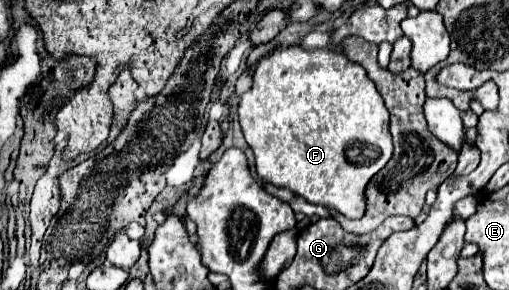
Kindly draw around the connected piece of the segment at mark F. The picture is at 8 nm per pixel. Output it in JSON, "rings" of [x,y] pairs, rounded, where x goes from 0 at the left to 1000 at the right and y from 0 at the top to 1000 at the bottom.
{"rings":[[[582,155],[562,162],[562,169],[542,169],[534,176],[527,197],[511,203],[499,252],[495,252],[495,307],[483,314],[472,334],[468,355],[468,410],[472,410],[472,438],[479,459],[483,493],[495,507],[499,541],[503,541],[503,590],[507,610],[523,631],[534,631],[542,645],[562,645],[574,666],[597,679],[601,693],[617,700],[617,707],[637,707],[648,721],[660,721],[664,734],[672,734],[684,755],[707,755],[715,741],[715,714],[719,714],[719,638],[727,631],[727,617],[766,555],[770,541],[770,472],[762,452],[762,376],[754,369],[750,328],[739,314],[735,286],[727,279],[719,238],[695,210],[688,210],[680,190],[648,176],[648,169],[621,169],[621,176],[597,176]]]}

